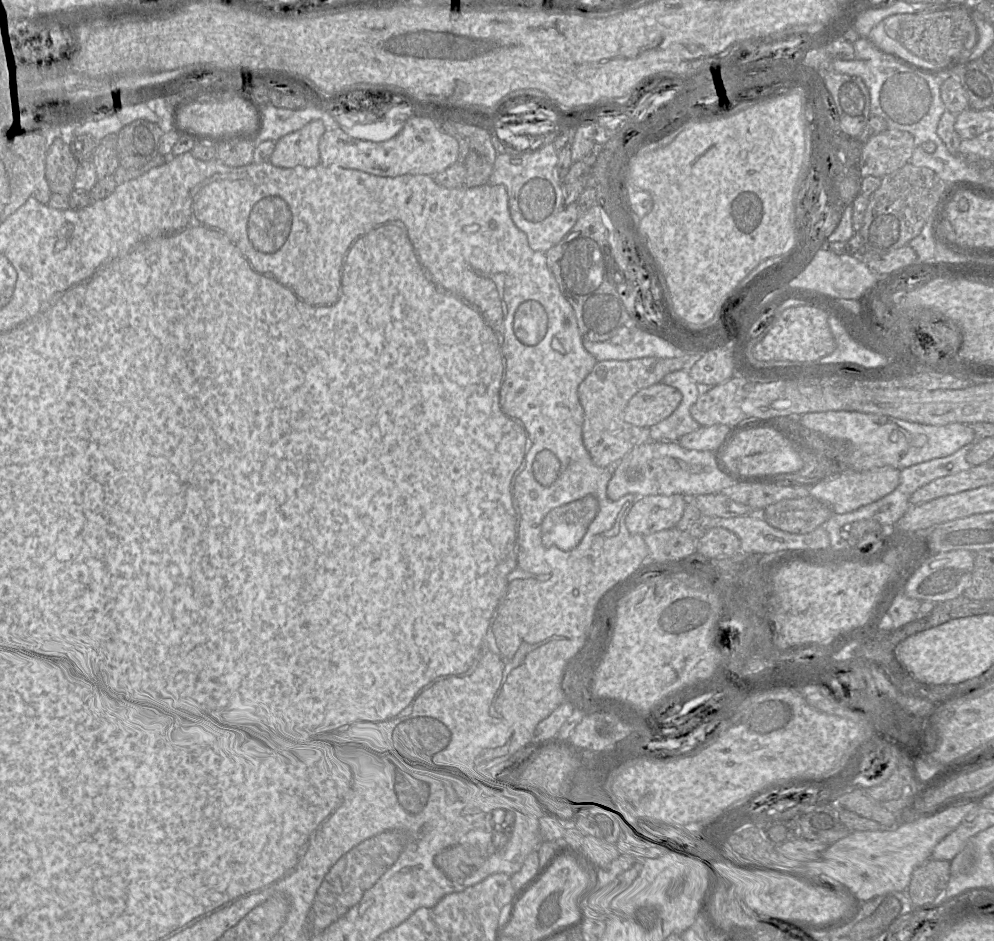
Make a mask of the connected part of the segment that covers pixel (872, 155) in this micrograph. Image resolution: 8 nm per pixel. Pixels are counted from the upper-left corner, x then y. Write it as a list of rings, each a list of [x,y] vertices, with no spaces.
[[[887,129],[873,136],[863,145],[860,159],[862,178],[883,176],[910,162],[914,138],[907,131]]]

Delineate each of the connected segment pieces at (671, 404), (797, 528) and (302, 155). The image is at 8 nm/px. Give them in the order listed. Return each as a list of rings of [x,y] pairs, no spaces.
[[[662,382],[637,392],[624,410],[626,422],[648,427],[669,417],[679,406],[682,393],[675,387]]]
[[[807,496],[769,505],[764,509],[764,520],[780,530],[806,534],[823,525],[832,514],[826,504]]]
[[[321,120],[308,123],[276,141],[269,162],[277,167],[314,167],[320,164],[319,142],[327,126]]]

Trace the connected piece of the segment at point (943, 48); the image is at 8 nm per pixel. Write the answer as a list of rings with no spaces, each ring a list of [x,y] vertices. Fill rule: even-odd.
[[[945,9],[891,15],[877,24],[867,38],[889,57],[899,56],[920,65],[933,67],[945,64],[960,55],[969,56],[978,41],[978,30],[965,11]]]

